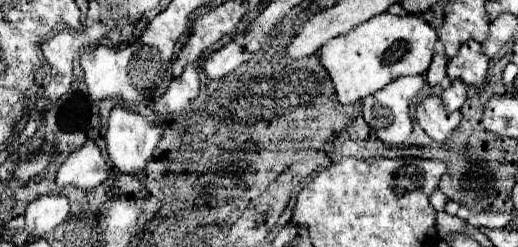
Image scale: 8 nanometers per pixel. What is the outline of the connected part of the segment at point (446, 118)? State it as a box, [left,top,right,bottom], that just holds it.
[415,97,461,143]

